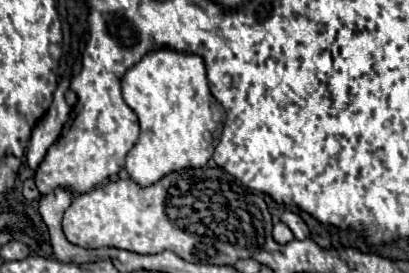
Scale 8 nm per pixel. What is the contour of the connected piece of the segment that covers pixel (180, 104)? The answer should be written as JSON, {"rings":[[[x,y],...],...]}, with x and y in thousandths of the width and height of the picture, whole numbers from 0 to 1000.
{"rings":[[[372,179],[333,238],[323,238],[298,282],[298,341],[308,385],[342,436],[342,495],[318,560],[308,568],[308,626],[337,663],[337,678],[372,678],[396,656],[406,634],[450,612],[494,612],[523,560],[523,538],[538,516],[533,451],[548,443],[548,407],[513,341],[499,216],[489,201],[445,194],[425,179]]]}

